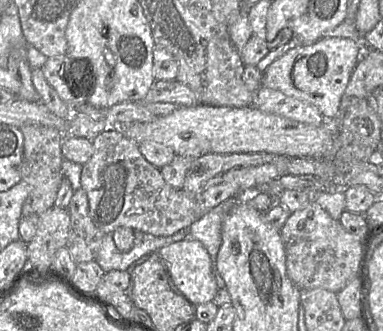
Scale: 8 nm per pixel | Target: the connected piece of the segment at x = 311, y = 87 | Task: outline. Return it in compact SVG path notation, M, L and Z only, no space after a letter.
M323 37L309 45L299 45L272 62L262 73L261 86L315 106L324 119L333 119L341 98L360 60L361 43L349 38Z

